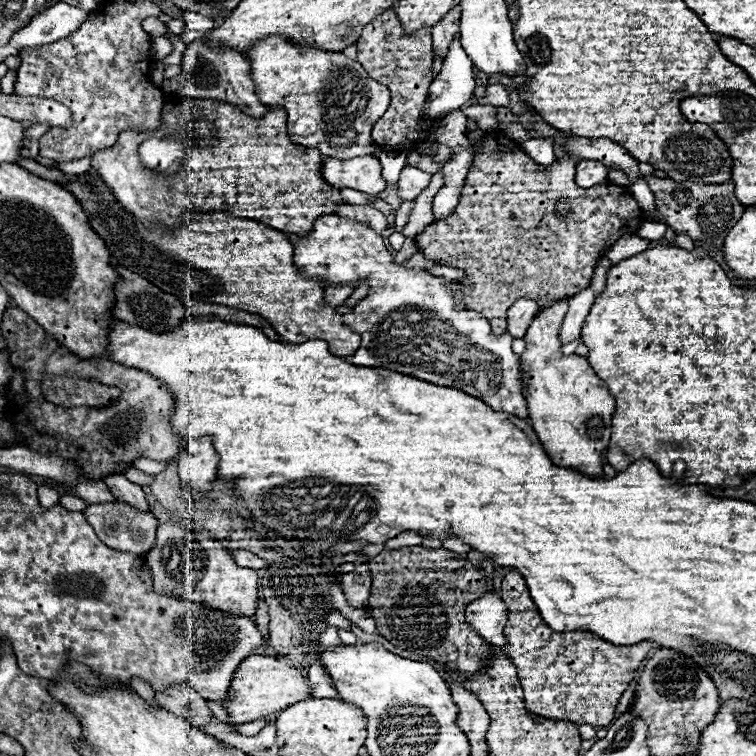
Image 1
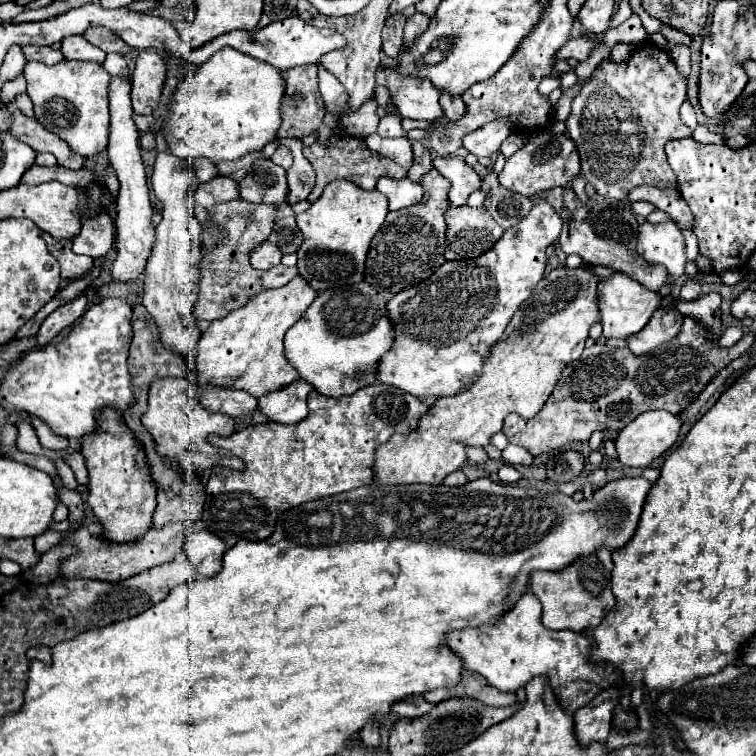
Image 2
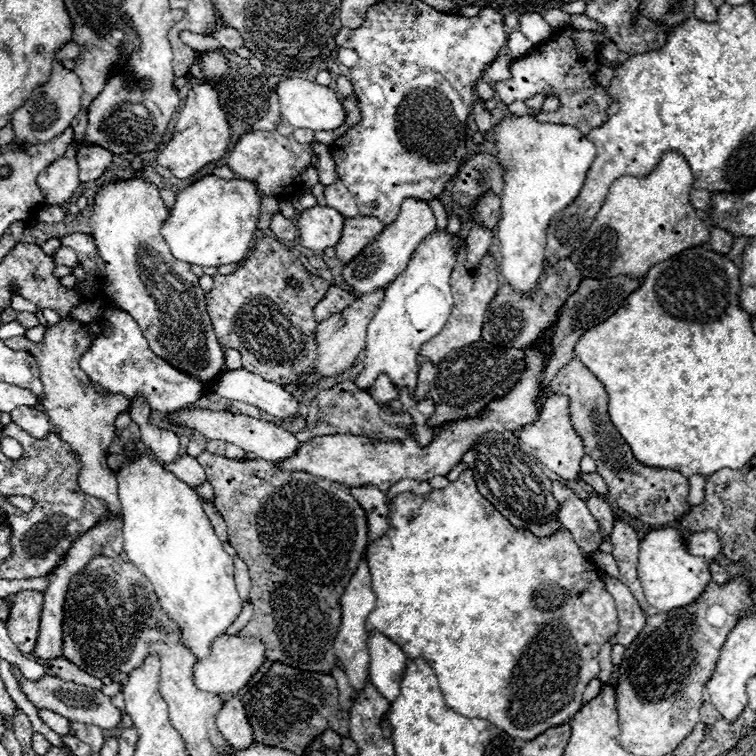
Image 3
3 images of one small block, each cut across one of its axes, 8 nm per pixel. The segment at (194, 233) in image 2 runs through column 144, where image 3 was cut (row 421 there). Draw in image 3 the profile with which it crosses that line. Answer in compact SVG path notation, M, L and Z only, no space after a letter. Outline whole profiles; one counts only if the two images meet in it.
M298 414L298 416L294 416L294 418L290 418L290 420L278 420L278 422L274 422L276 426L280 426L280 428L284 428L284 430L288 430L288 432L300 432L300 430L304 430L306 428L306 416L302 416L302 414Z

